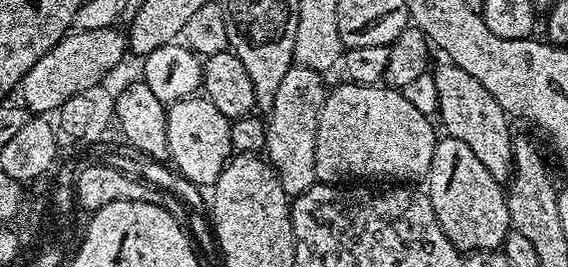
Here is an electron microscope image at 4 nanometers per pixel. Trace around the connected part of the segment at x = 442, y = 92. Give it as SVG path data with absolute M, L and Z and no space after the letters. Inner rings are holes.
M442 60L438 67L433 67L432 73L436 80L436 90L439 93L437 117L442 117L442 126L449 137L460 140L472 148L472 153L492 172L497 182L506 184L514 172L514 140L515 135L510 134L510 122L507 112L496 104L492 92L468 76L464 68L454 65L449 60ZM510 121L510 122L509 122Z

